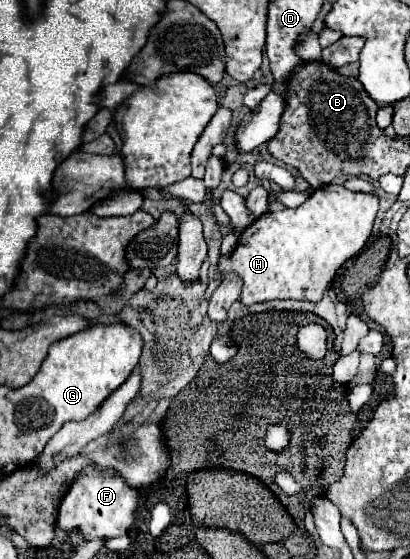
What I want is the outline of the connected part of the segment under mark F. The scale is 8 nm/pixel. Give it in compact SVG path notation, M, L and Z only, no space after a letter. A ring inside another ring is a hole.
M86 466L70 484L68 492L60 502L58 526L66 532L74 528L82 530L88 540L94 538L114 538L130 530L136 520L138 492L130 490L130 484L116 470L100 470L98 466Z

